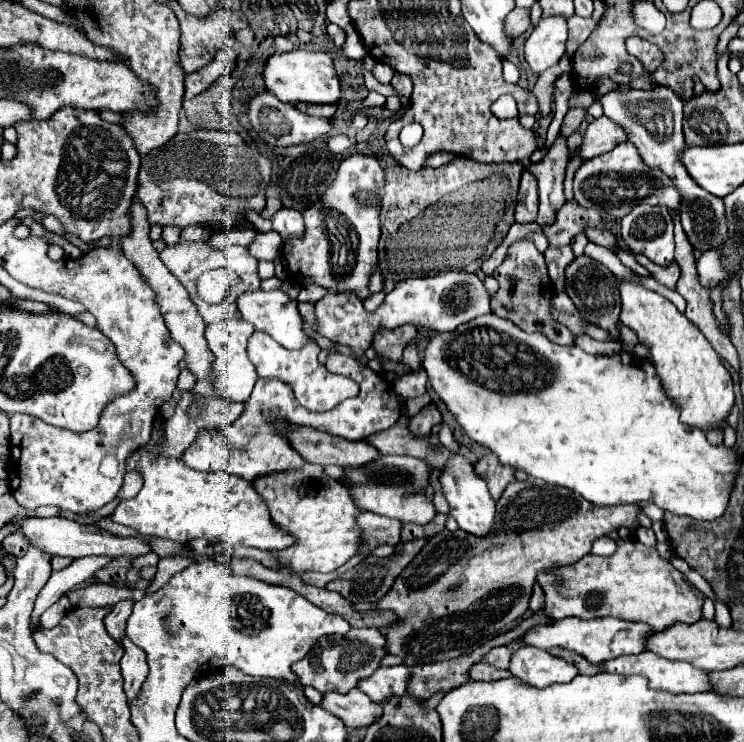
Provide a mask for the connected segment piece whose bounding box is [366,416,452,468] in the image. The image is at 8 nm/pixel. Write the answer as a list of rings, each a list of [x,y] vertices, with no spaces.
[[[400,416],[400,420],[382,430],[372,434],[370,438],[366,438],[372,446],[378,448],[380,454],[408,454],[414,458],[422,458],[428,460],[428,464],[442,468],[444,460],[448,460],[448,456],[452,454],[448,448],[440,446],[438,450],[432,450],[428,444],[428,438],[416,438],[408,432],[408,418]]]

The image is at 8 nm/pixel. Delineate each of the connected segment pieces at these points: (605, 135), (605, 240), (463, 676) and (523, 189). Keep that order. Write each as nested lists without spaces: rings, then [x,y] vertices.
[[[600,116],[598,120],[594,120],[586,134],[584,134],[584,142],[582,146],[578,148],[582,160],[588,160],[592,156],[598,156],[598,154],[604,154],[612,148],[616,148],[616,144],[620,142],[626,142],[628,140],[628,132],[614,124],[612,120],[608,120],[606,116]]]
[[[588,227],[584,229],[584,233],[589,241],[608,249],[618,245],[616,236],[609,229],[601,230],[596,227]]]
[[[472,654],[452,658],[436,664],[414,666],[408,678],[408,692],[416,698],[428,700],[436,692],[448,692],[464,682],[468,682],[468,668],[472,666]]]
[[[530,170],[522,172],[518,204],[516,204],[516,222],[528,224],[538,216],[538,180]]]

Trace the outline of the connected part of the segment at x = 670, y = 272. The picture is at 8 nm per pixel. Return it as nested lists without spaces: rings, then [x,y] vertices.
[[[636,256],[636,260],[638,260],[642,266],[646,266],[646,268],[650,270],[650,274],[652,274],[660,284],[668,286],[670,290],[676,290],[676,282],[678,282],[678,276],[680,276],[680,270],[678,270],[676,262],[670,264],[668,268],[660,268],[660,266],[652,264],[650,260],[646,260],[644,256]]]

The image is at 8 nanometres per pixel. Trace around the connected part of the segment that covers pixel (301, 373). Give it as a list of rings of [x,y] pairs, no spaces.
[[[254,332],[248,340],[248,358],[256,366],[256,372],[260,378],[280,378],[288,382],[294,388],[294,394],[298,402],[312,410],[312,412],[326,412],[338,406],[342,400],[355,397],[359,394],[359,386],[352,379],[341,375],[332,374],[318,362],[318,344],[312,340],[312,344],[304,346],[300,352],[292,352],[276,344],[272,338],[264,336],[264,332]]]

